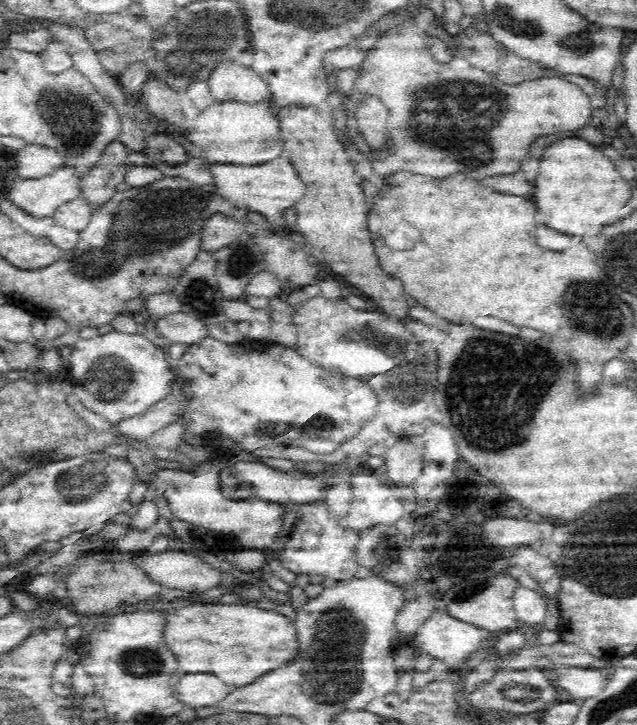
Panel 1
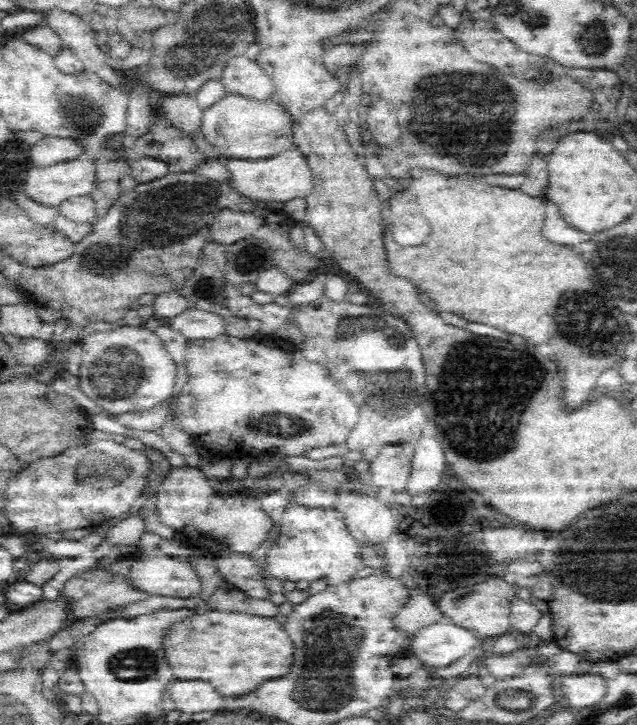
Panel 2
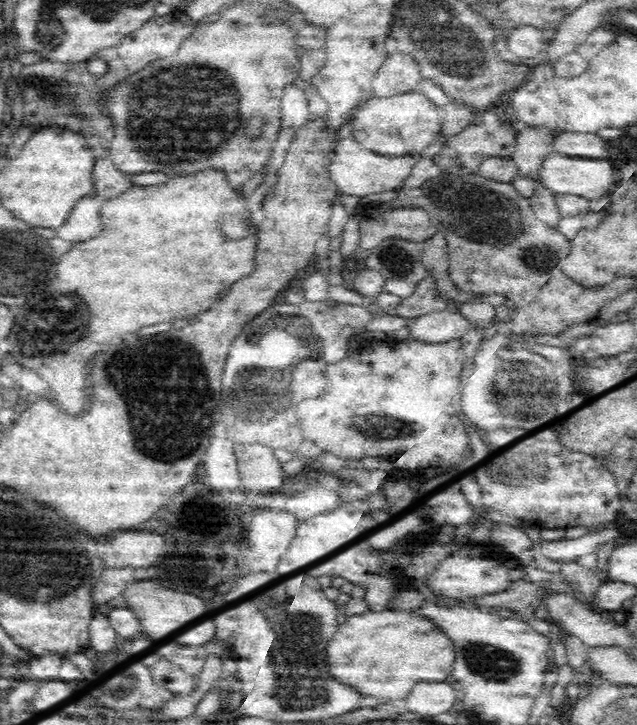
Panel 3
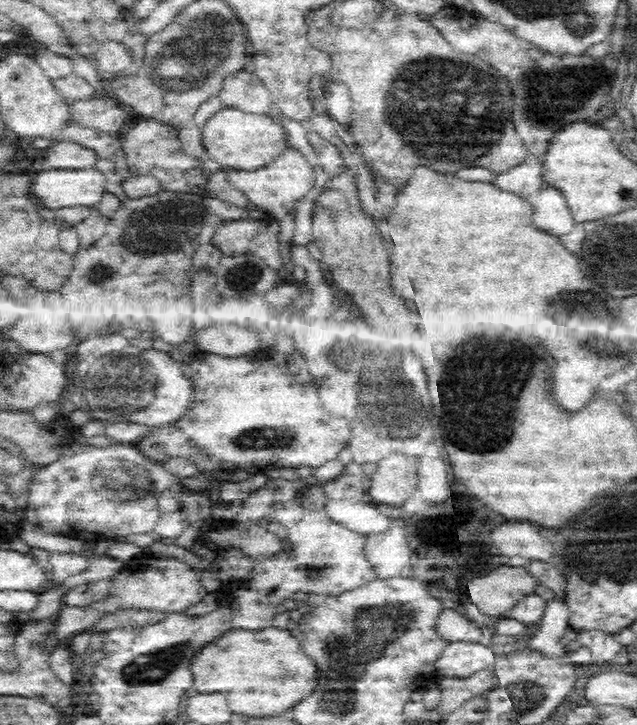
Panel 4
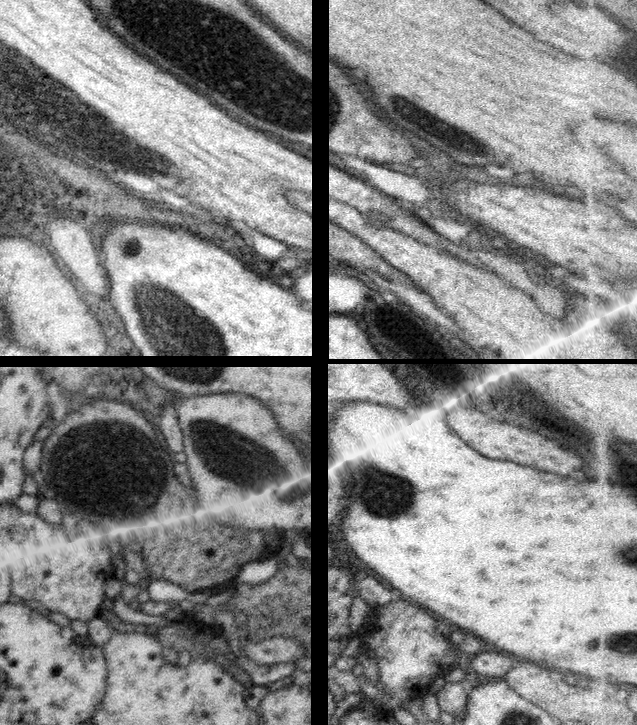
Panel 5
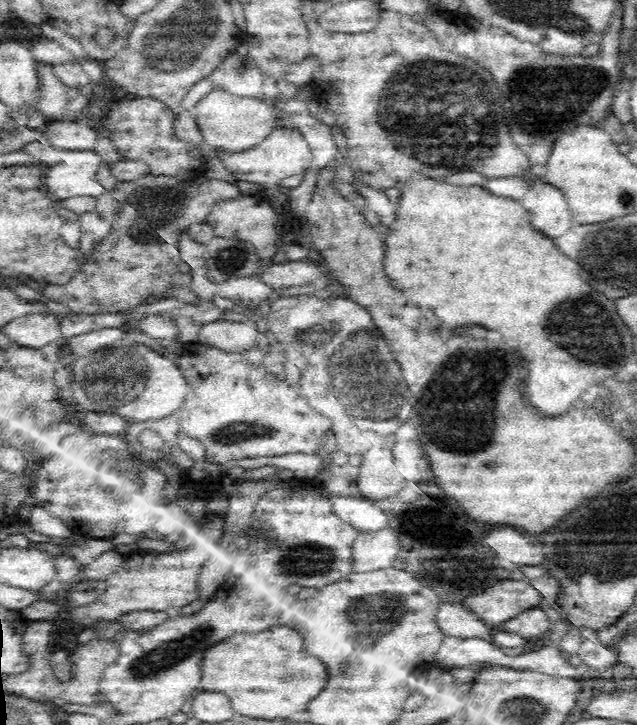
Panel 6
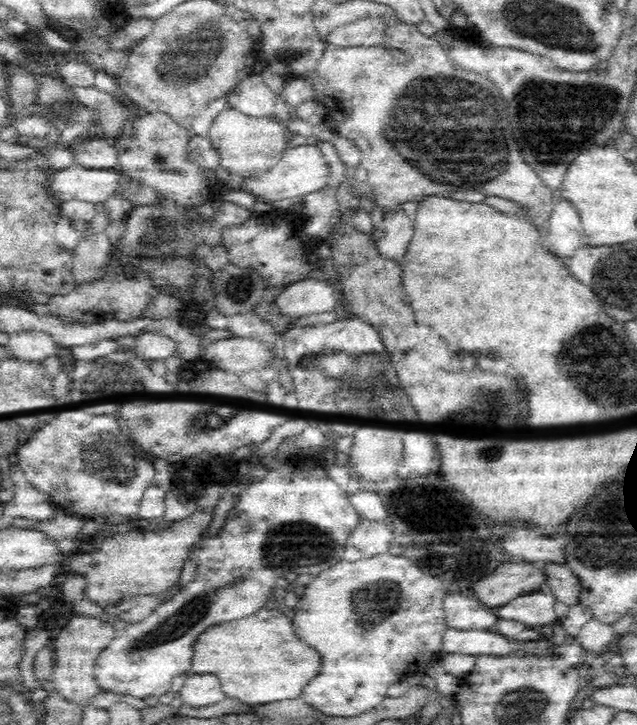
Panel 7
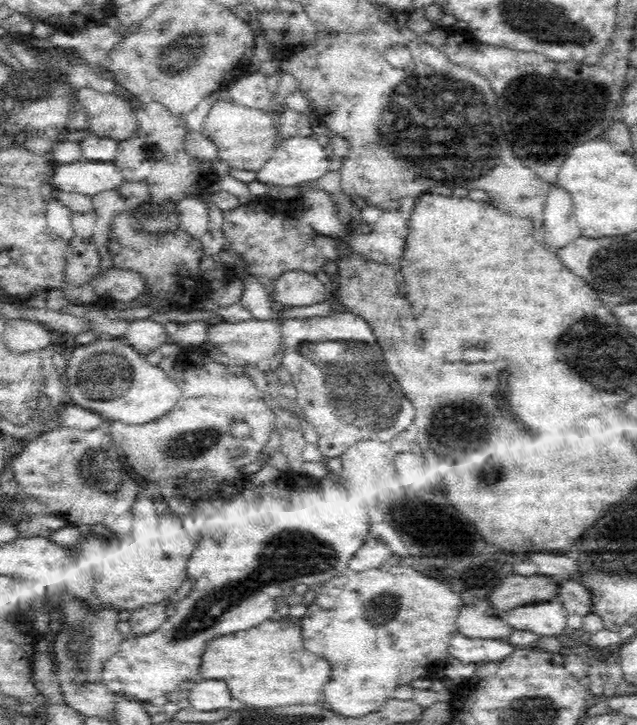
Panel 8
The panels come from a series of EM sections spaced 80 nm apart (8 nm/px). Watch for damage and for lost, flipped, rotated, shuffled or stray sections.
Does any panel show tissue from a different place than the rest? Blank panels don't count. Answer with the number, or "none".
5

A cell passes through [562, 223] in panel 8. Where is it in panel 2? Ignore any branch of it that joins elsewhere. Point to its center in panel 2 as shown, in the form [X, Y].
[558, 232]

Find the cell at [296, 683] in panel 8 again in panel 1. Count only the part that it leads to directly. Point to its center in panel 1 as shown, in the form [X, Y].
[238, 644]

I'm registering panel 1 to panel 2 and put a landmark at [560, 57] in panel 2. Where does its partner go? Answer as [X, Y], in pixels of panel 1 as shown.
[551, 63]

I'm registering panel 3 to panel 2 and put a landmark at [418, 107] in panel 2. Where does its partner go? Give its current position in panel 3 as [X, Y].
[224, 101]

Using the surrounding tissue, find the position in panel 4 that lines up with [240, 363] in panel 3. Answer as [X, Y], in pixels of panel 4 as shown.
[414, 376]

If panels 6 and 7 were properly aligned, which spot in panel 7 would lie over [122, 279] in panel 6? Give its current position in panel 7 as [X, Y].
[120, 290]

